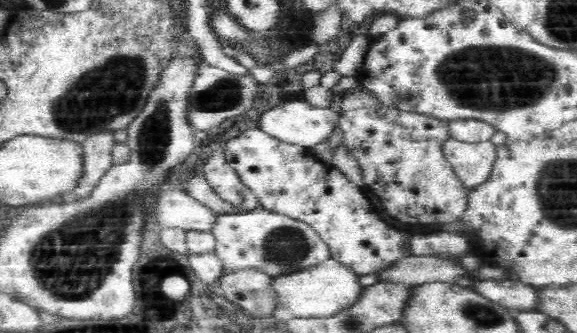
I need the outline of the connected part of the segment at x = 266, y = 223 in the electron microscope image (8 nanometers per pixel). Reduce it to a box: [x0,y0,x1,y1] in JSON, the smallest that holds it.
[212,206,331,278]

